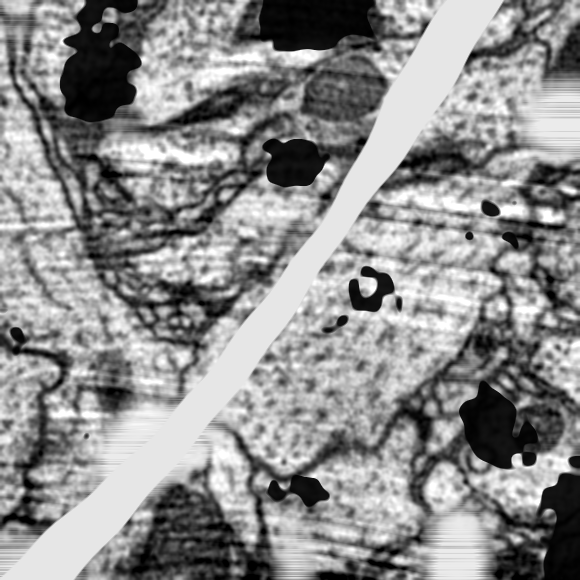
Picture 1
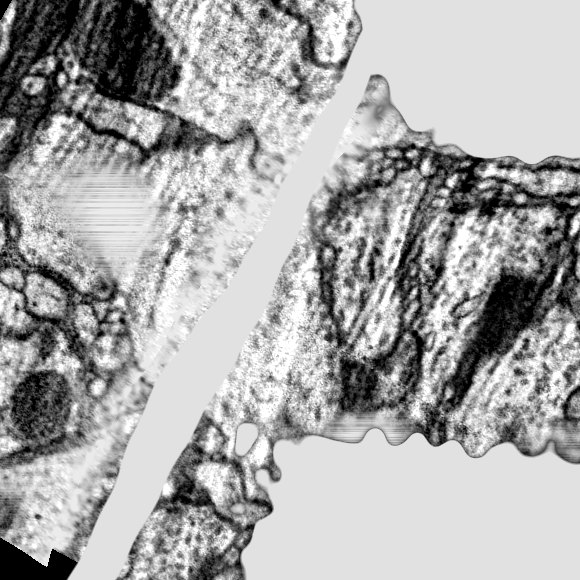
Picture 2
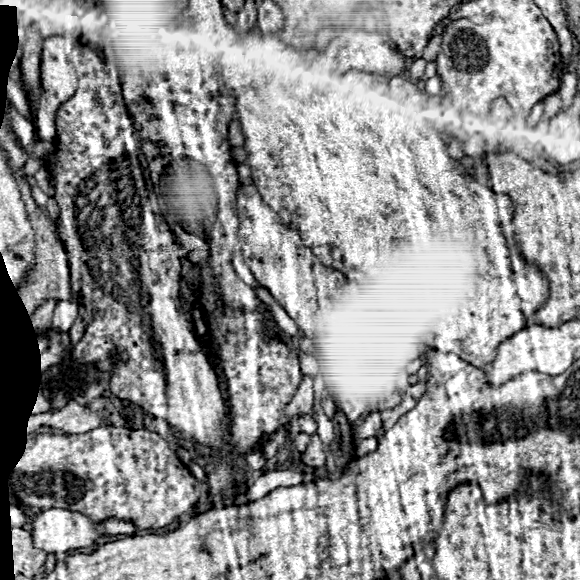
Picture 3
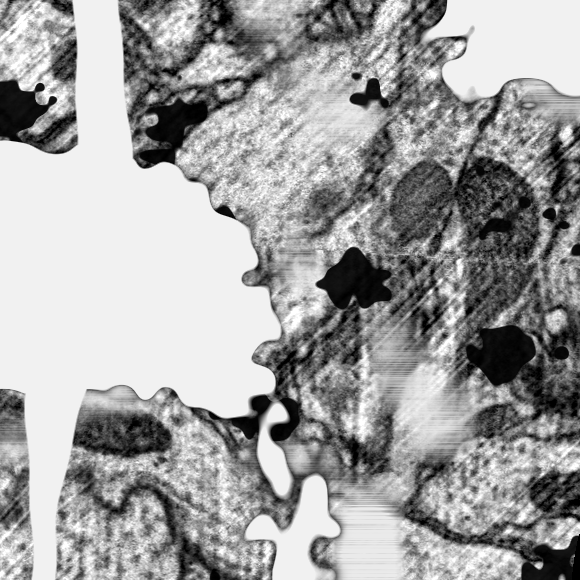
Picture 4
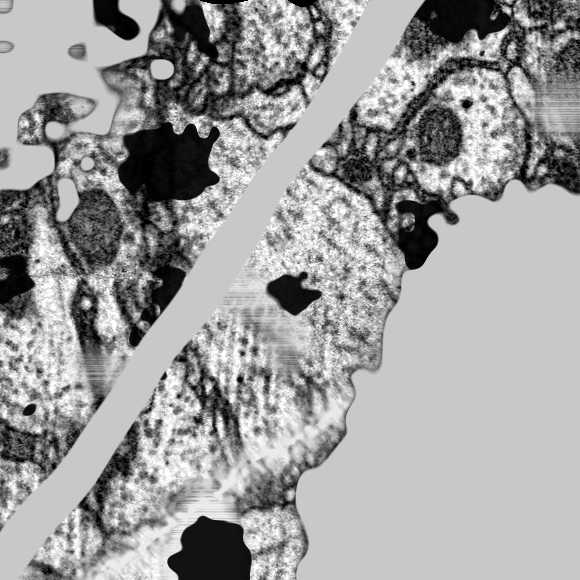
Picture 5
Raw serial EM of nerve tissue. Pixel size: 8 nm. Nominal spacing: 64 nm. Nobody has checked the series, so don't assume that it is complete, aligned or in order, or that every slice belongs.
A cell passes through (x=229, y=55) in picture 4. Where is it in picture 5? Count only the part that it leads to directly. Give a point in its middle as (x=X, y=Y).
(x=267, y=113)

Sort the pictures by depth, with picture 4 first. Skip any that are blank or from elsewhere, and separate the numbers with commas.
4, 3, 1, 5, 2

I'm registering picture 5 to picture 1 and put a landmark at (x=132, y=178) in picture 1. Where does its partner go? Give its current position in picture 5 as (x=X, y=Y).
(x=180, y=479)

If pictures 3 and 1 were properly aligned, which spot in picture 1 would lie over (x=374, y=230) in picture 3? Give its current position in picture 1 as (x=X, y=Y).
(x=345, y=301)

